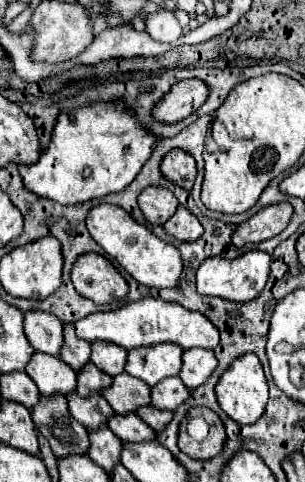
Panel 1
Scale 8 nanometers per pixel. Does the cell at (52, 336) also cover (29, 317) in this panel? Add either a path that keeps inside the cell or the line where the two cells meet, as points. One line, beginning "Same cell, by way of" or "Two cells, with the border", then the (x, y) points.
Same cell, by way of (55, 336), (44, 322)

